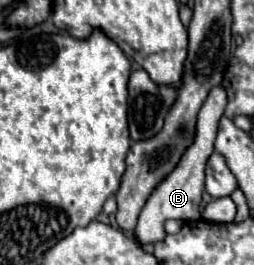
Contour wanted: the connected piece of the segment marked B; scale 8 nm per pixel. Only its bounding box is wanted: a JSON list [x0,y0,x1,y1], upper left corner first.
[135,85,227,245]

